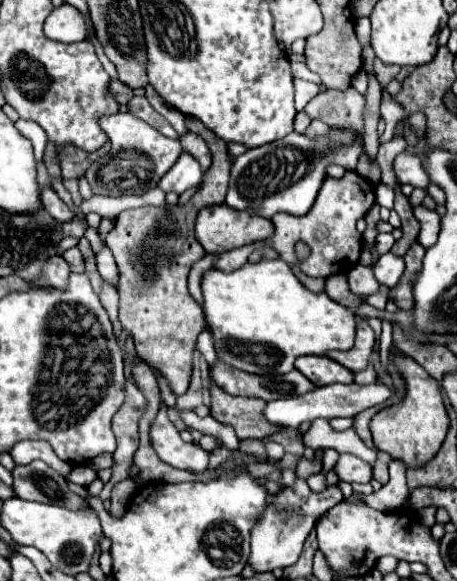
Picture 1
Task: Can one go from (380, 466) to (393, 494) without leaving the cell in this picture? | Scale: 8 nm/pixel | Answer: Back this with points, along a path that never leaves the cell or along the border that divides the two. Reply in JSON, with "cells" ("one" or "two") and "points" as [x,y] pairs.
{"cells":"two","points":[[382,486],[386,485],[389,482],[390,475],[388,472],[388,464],[390,458]]}

